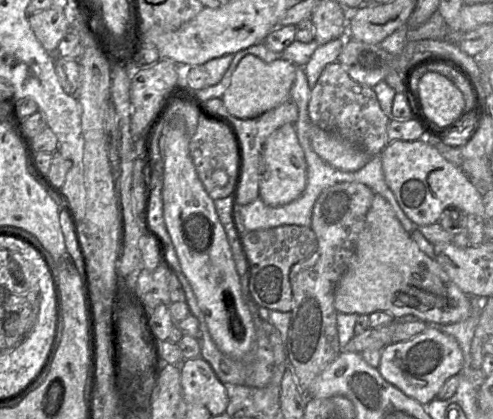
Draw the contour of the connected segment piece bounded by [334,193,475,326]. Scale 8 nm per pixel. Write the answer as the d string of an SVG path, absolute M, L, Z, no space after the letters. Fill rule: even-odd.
M375 193L366 214L364 229L358 238L354 259L336 285L334 306L338 312L345 314L370 315L383 311L390 313L394 319L413 315L429 325L443 326L463 321L474 314L475 299L462 292L441 265L420 250L410 233L402 227L390 204Z

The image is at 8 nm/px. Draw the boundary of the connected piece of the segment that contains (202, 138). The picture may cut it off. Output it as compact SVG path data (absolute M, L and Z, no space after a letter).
M207 115L199 117L197 129L189 142L189 152L197 175L211 199L231 195L236 173L235 143L228 128Z

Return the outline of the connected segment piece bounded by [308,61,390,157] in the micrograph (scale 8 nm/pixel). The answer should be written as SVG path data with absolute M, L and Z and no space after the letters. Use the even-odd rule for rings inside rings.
M338 62L328 64L310 90L308 116L312 124L337 134L363 149L371 157L386 147L386 131L390 117L381 109L372 87L354 81Z

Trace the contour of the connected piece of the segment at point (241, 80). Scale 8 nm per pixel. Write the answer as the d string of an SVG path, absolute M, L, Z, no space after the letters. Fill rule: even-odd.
M248 54L237 65L221 100L232 116L240 119L255 118L274 109L290 96L296 69L295 64L283 58L267 63L257 56Z

